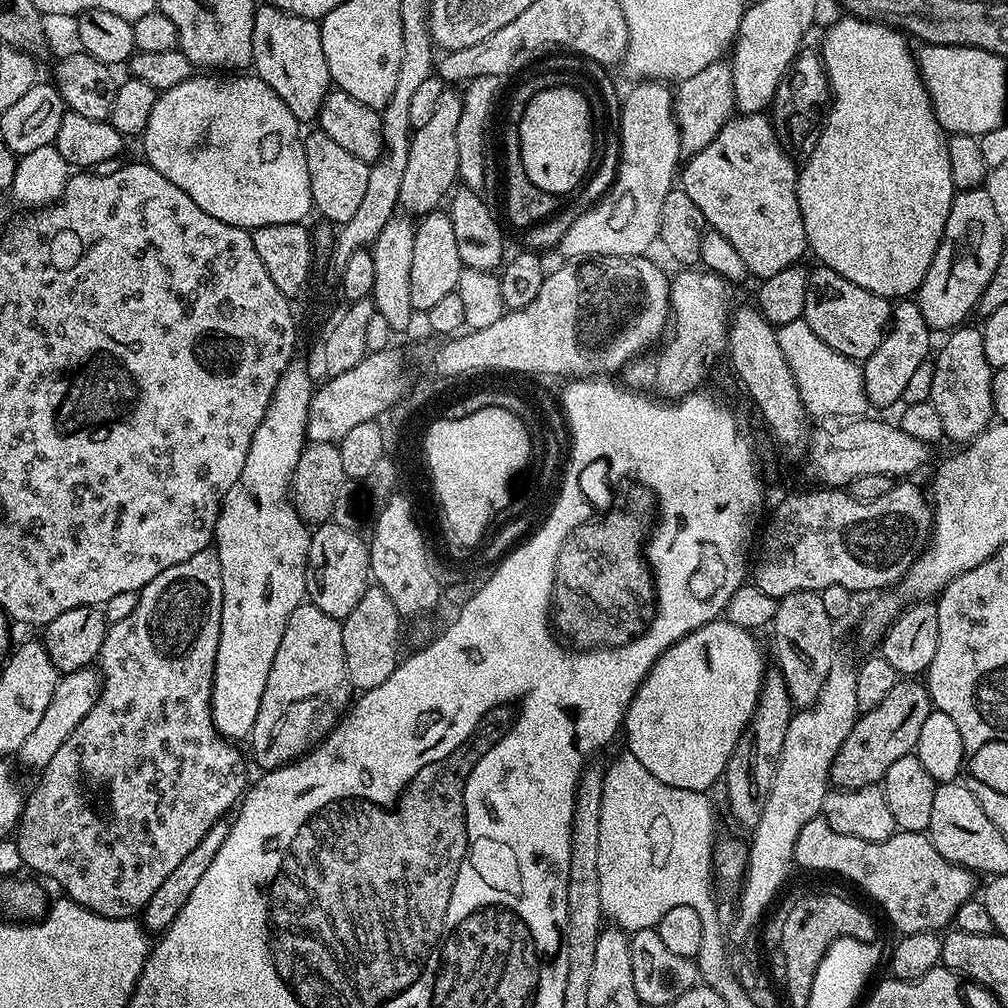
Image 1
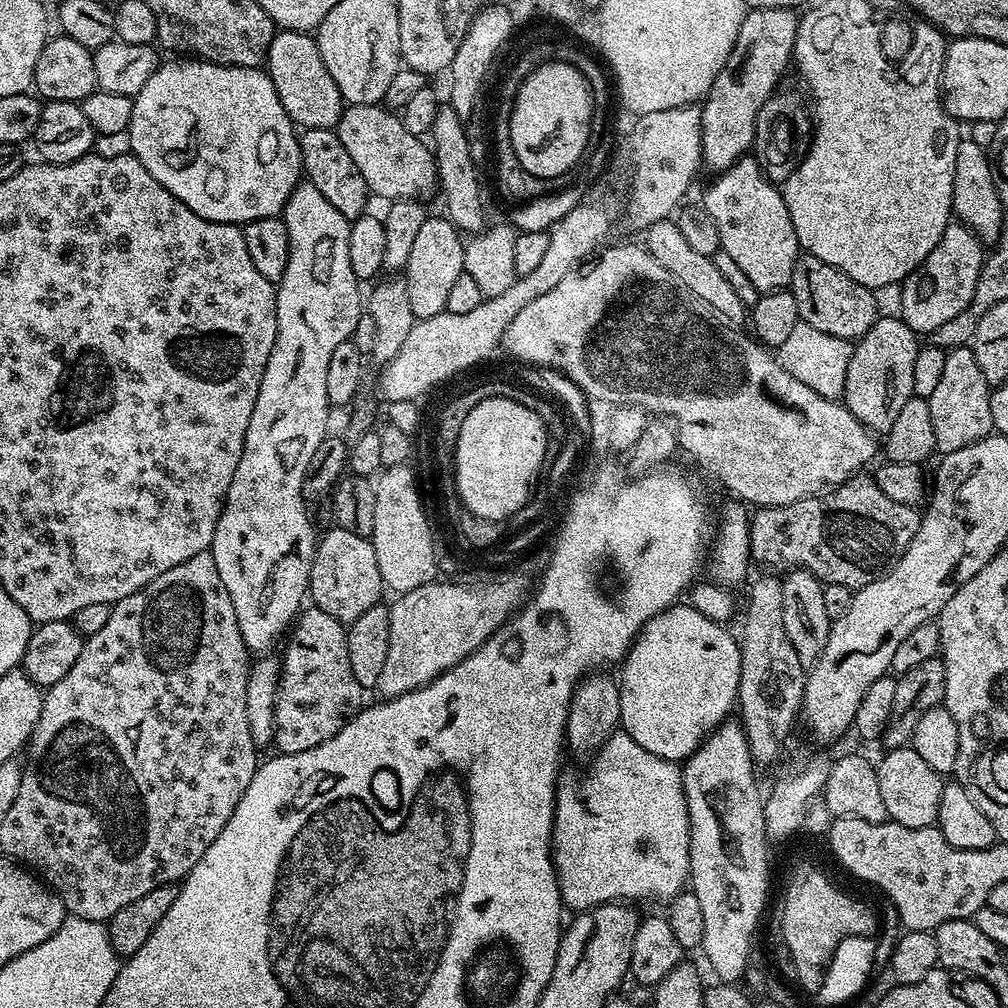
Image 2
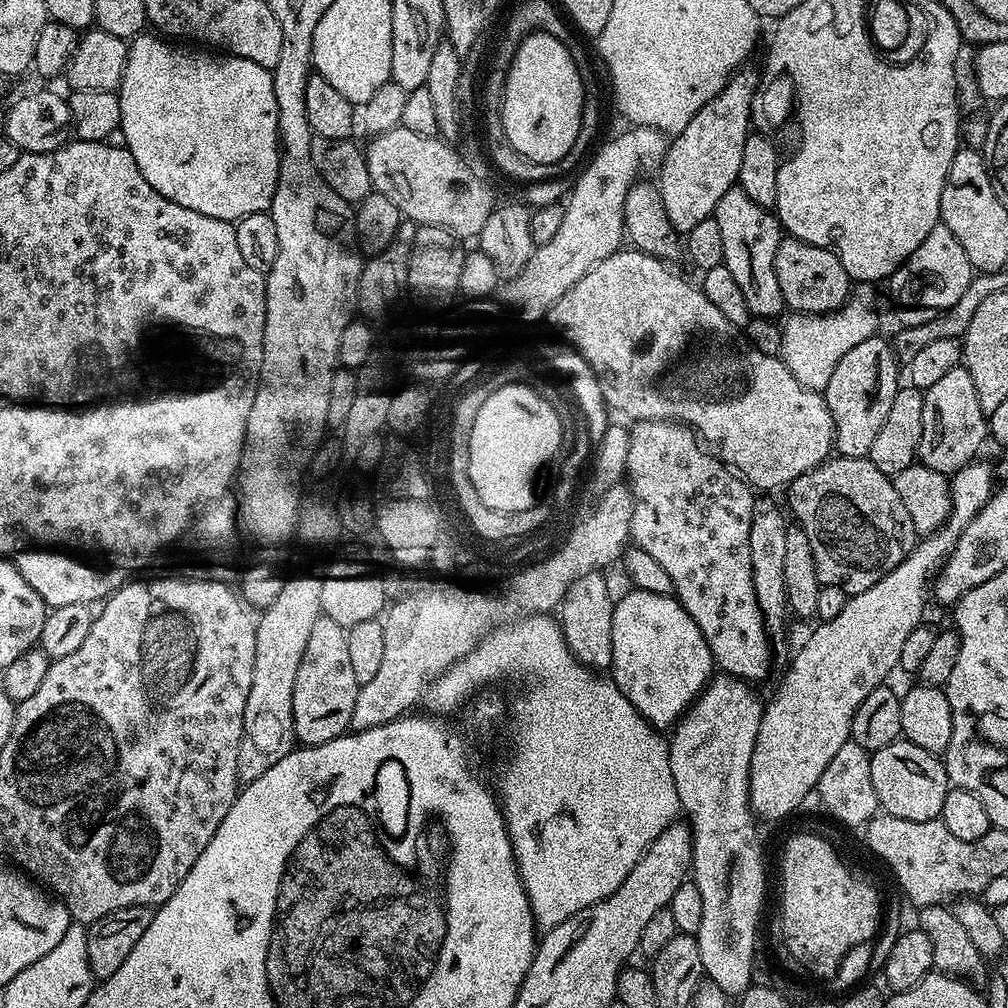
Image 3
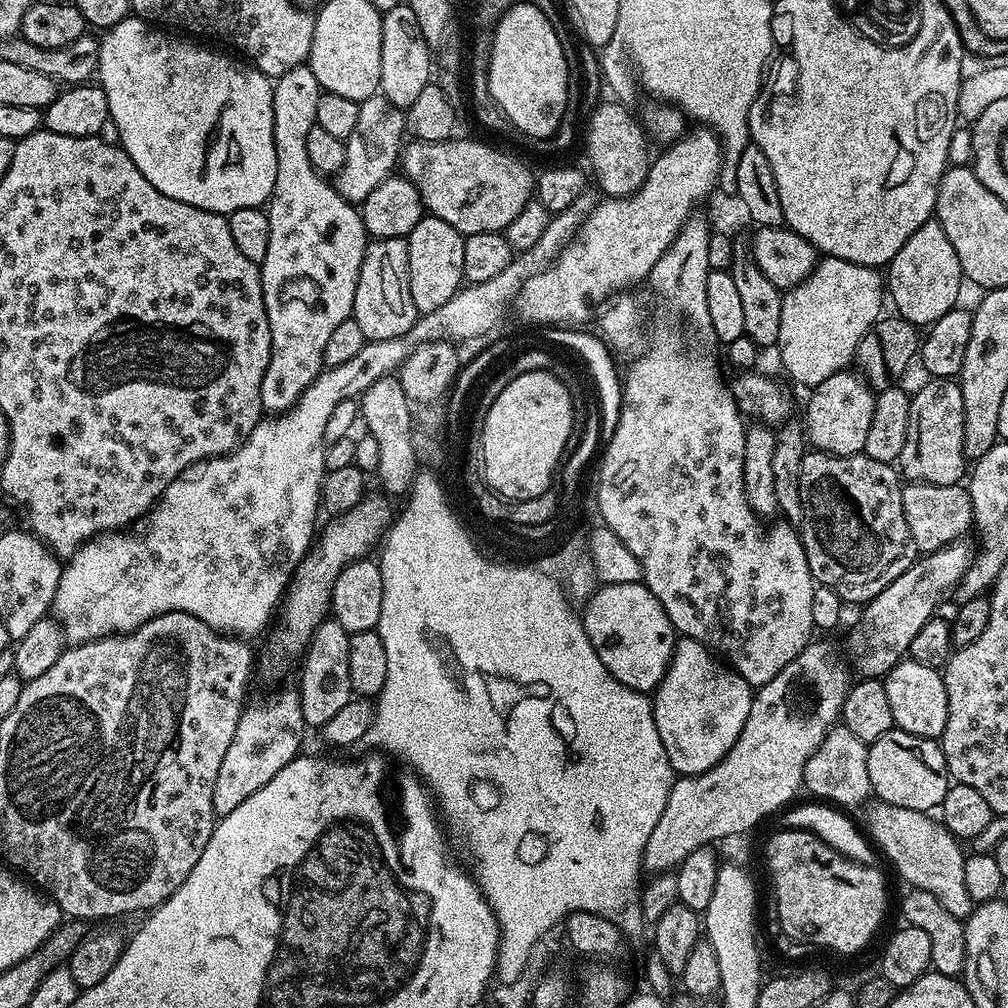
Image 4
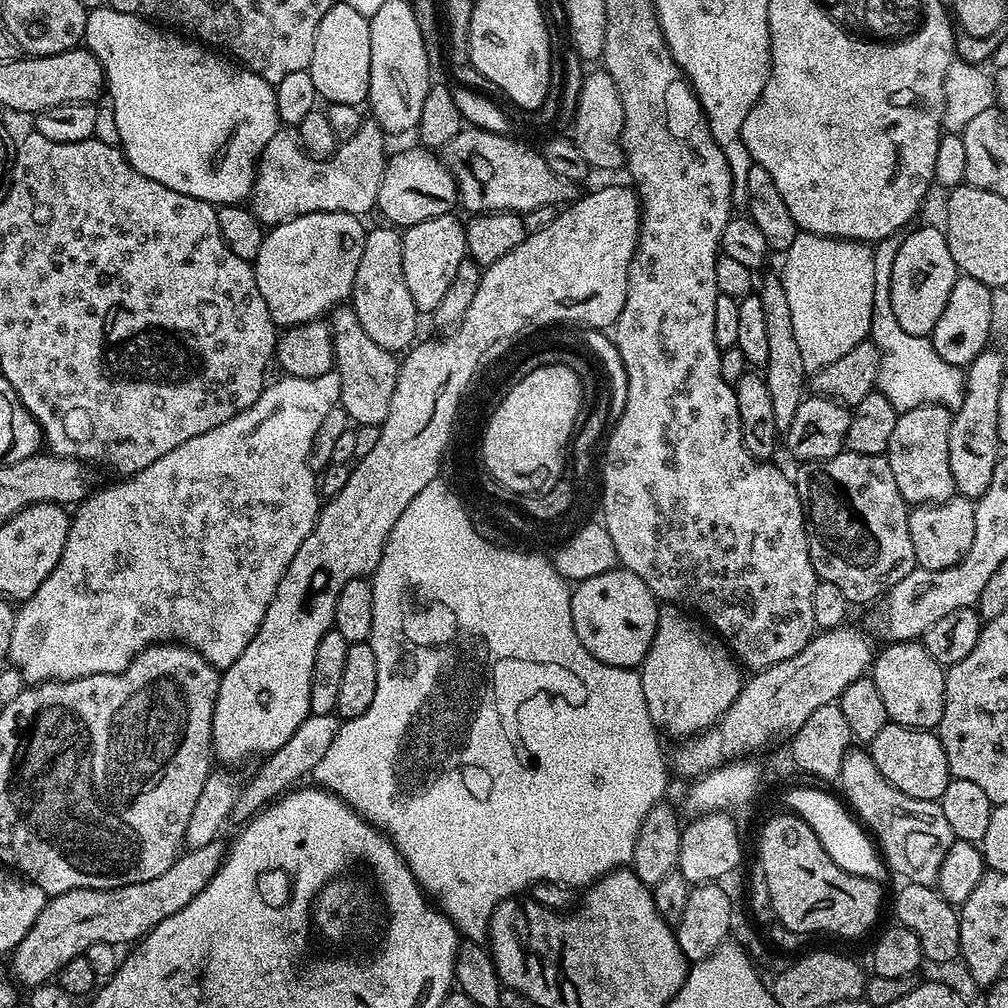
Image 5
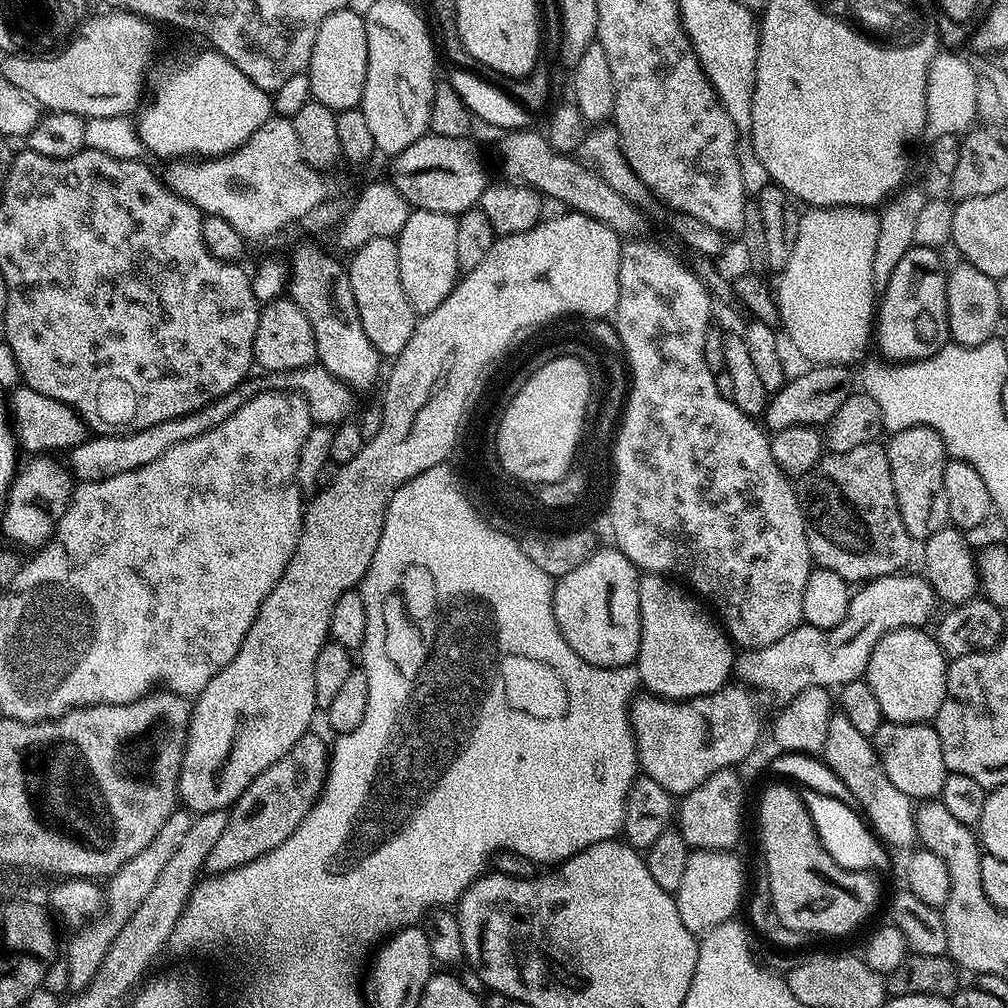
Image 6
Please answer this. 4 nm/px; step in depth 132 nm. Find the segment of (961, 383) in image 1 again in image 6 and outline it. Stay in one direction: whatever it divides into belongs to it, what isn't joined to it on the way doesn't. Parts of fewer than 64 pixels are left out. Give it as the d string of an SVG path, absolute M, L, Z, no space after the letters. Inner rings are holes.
M921 424L891 433L887 438L889 440L886 440L886 451L902 522L913 541L923 542L949 523L946 486L942 486L942 474L946 463L944 440L932 428Z

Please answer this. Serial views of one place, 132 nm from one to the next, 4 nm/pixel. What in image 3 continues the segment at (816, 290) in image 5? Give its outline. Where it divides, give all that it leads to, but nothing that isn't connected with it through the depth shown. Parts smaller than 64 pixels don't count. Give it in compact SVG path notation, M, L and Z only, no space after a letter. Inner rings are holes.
M860 282L853 287L848 300L834 312L797 312L782 324L779 357L784 365L810 390L823 393L838 362L858 342L877 335L880 316L876 313L876 292L871 283Z

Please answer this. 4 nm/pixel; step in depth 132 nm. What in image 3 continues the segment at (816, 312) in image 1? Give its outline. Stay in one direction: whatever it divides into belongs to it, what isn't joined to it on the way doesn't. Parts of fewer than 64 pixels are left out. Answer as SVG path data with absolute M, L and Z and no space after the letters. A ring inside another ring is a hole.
M793 236L781 239L778 254L774 254L774 274L778 274L778 287L782 289L784 303L793 313L834 312L846 303L854 287L835 254Z

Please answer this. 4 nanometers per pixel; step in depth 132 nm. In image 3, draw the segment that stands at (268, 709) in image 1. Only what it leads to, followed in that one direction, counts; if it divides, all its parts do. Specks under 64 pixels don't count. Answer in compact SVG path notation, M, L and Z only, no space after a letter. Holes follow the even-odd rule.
M321 615L307 639L295 675L293 694L293 728L301 745L325 744L349 731L361 684L354 678L347 637L348 629L338 626L334 618Z

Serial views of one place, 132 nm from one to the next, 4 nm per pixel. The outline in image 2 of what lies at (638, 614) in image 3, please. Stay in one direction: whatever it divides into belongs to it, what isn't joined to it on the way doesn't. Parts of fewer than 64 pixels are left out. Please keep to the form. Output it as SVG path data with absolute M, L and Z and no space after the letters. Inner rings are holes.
M684 602L677 603L675 606L667 608L665 612L660 612L657 616L652 616L644 623L644 628L636 635L636 640L632 647L628 649L628 655L622 661L622 667L619 669L618 683L620 685L620 728L642 750L650 750L650 754L658 754L658 758L666 758L673 762L683 762L688 757L694 755L700 744L713 732L720 724L733 715L737 707L738 686L740 685L740 646L735 635L727 632L728 629L723 623L704 617L698 610L692 609Z

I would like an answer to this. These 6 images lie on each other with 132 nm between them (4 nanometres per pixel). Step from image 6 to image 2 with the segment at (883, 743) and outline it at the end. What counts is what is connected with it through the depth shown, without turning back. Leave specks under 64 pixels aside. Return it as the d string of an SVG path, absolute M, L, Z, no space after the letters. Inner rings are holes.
M911 746L889 748L883 754L885 756L876 764L876 773L878 790L882 790L882 802L886 802L888 820L911 828L933 827L945 786L941 773L930 770L930 766L926 766L923 758L918 758Z

